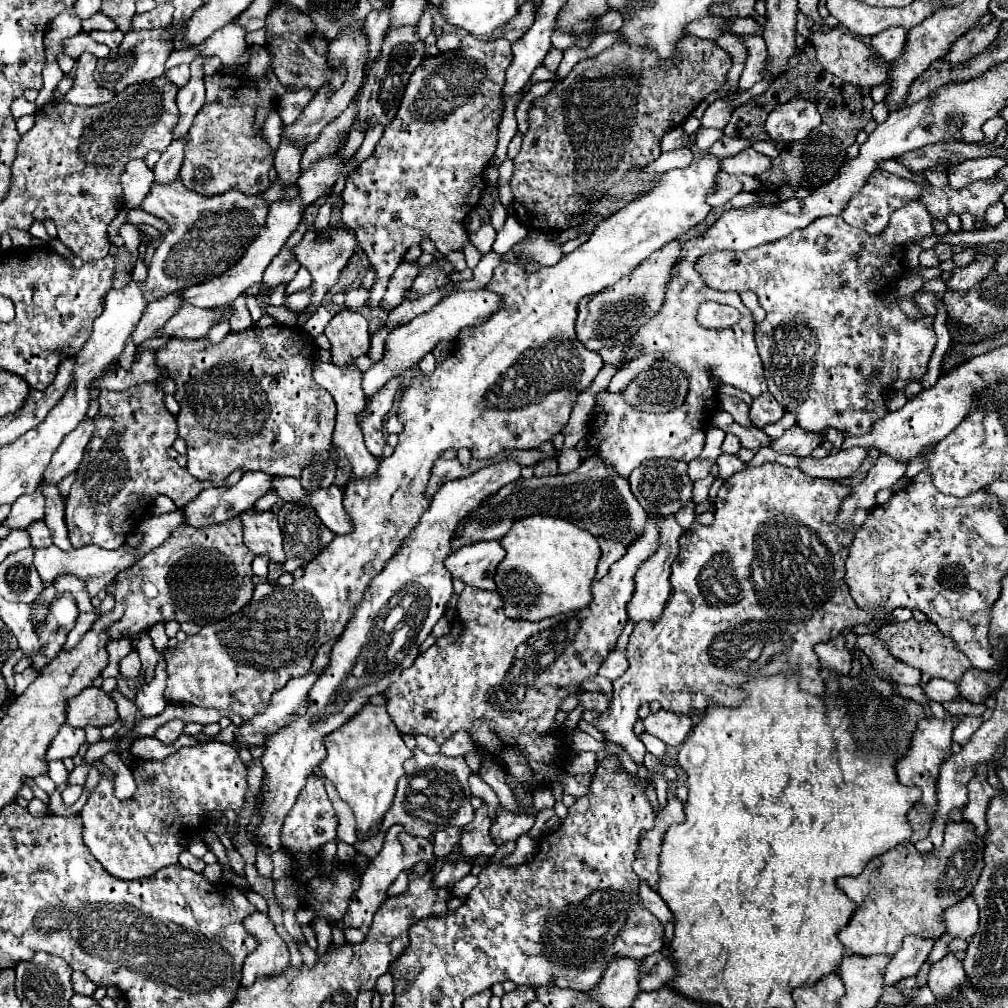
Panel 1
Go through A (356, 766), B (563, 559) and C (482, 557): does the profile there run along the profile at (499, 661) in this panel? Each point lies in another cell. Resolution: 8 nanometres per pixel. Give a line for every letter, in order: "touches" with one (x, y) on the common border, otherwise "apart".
A: touches (392, 721)
B: touches (545, 617)
C: touches (480, 587)

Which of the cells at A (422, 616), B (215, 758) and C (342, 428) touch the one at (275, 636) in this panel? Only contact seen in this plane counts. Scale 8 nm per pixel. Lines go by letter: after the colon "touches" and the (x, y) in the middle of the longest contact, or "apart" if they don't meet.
A: touches (382, 569)
B: apart
C: touches (368, 476)

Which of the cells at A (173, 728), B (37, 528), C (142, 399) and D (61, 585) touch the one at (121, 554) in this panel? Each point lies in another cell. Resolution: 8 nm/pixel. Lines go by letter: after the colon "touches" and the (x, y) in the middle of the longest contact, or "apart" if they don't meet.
A: apart
B: touches (43, 547)
C: touches (100, 546)
D: touches (78, 577)

